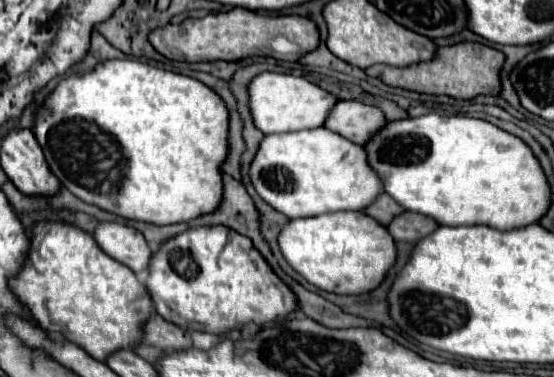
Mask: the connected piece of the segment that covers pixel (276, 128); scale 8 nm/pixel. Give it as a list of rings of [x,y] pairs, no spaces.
[[[262,73],[258,75],[250,87],[250,109],[256,127],[262,133],[286,133],[286,131],[302,131],[322,127],[336,105],[336,95],[320,89],[318,85],[306,81],[304,77],[284,75],[284,73]]]

